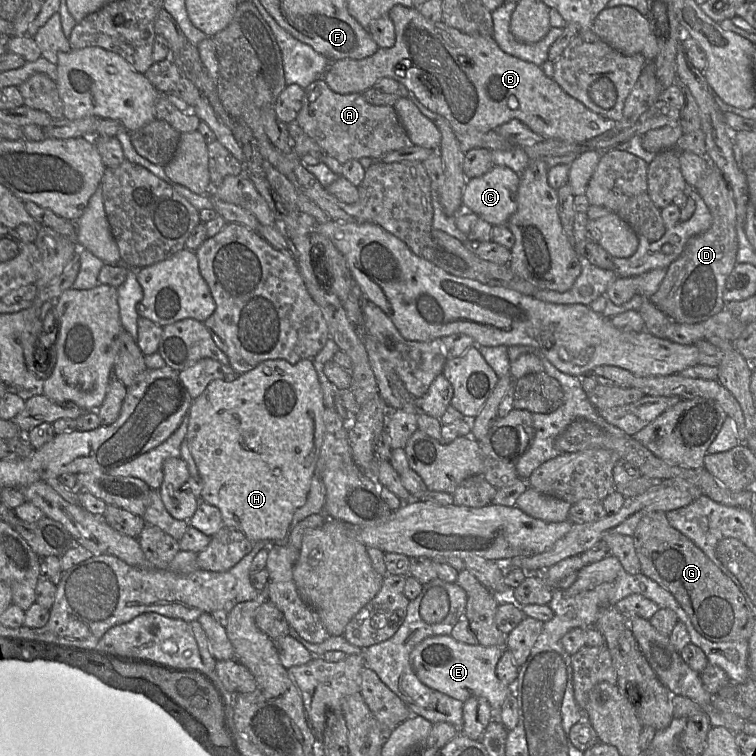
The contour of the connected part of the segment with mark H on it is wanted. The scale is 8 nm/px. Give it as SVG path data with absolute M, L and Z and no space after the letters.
M283 359L264 361L252 370L239 374L233 381L212 381L203 393L193 400L187 415L187 434L185 439L197 467L198 475L203 480L200 500L220 510L223 526L242 532L253 543L260 541L274 543L287 538L294 513L305 505L312 478L316 474L316 465L325 434L323 420L325 409L321 384L310 359L301 360L296 364L290 364Z

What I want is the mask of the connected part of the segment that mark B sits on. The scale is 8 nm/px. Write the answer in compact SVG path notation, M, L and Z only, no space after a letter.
M395 5L390 9L387 16L392 20L394 24L395 44L390 48L379 48L373 55L363 59L356 60L345 58L331 62L323 75L323 80L327 83L328 87L331 90L339 94L363 93L365 90L374 87L379 79L392 78L400 82L401 85L403 85L413 97L415 97L430 111L437 113L447 119L456 134L466 132L488 132L490 130L496 130L500 125L512 119L518 119L526 124L532 131L541 135L547 140L564 140L571 143L584 143L588 140L602 135L605 132L612 130L617 124L616 121L603 117L591 111L579 100L575 99L567 92L565 92L561 88L561 86L550 76L546 68L537 66L534 63L524 61L518 57L505 53L498 46L493 36L469 35L446 25L443 21L430 22L415 7Z

